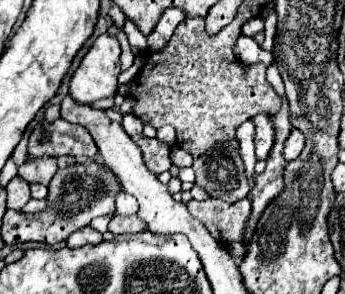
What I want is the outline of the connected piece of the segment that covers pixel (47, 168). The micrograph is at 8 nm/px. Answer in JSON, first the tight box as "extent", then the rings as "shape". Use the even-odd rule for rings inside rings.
{"extent":[18,156,58,186],"shape":[[[44,156],[44,158],[38,158],[36,162],[32,160],[26,160],[20,168],[18,168],[18,176],[22,176],[26,182],[40,182],[44,186],[50,184],[52,176],[56,174],[58,170],[58,160],[56,158],[50,158],[50,156]]]}

